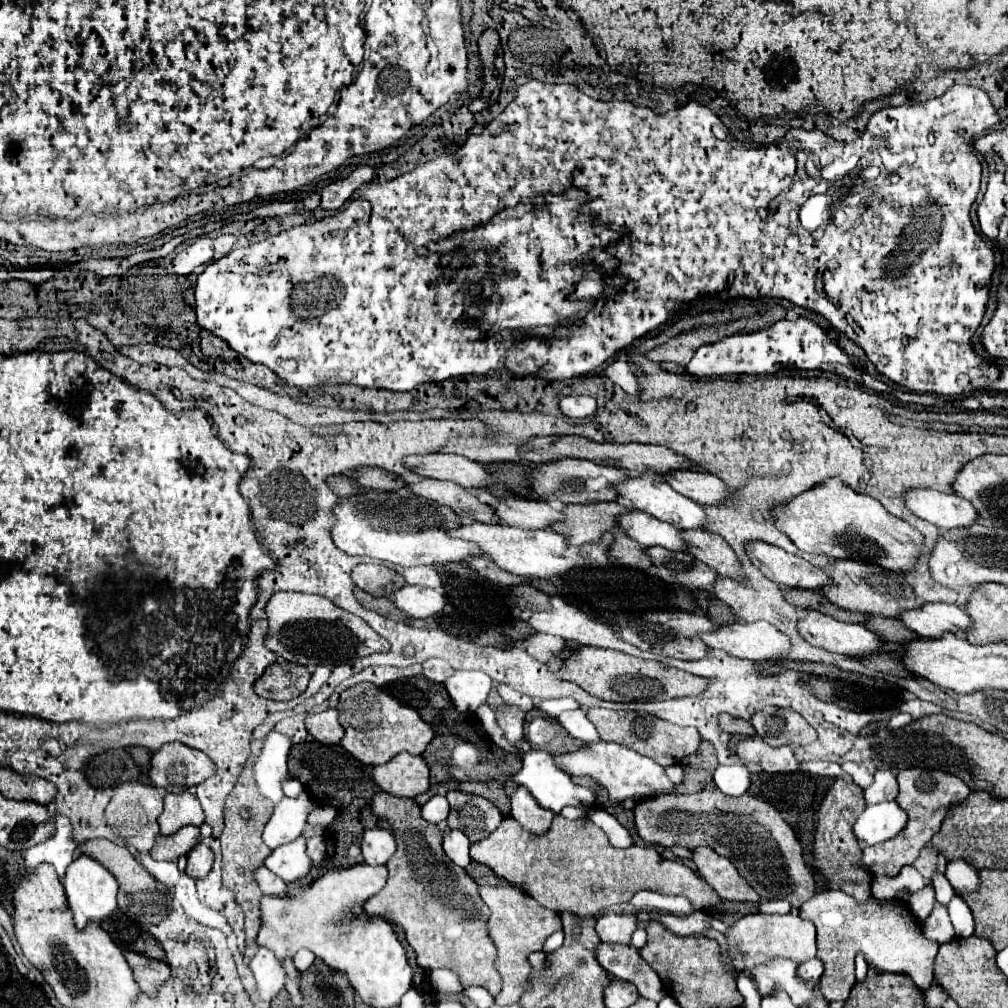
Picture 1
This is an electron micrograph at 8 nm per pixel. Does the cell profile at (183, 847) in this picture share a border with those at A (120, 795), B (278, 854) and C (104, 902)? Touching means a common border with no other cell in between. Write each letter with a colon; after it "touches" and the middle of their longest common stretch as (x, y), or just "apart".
A: touches (154, 844)
B: apart
C: apart

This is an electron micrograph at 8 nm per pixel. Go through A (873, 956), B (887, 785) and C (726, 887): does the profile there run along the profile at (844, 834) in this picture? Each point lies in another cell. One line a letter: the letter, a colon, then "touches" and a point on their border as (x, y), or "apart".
A: touches (849, 894)
B: touches (864, 797)
C: apart

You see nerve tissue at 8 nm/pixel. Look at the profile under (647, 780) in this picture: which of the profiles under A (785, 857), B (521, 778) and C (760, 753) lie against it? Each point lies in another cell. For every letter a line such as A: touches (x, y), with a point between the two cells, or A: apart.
A: touches (654, 796)
B: touches (561, 768)
C: apart

